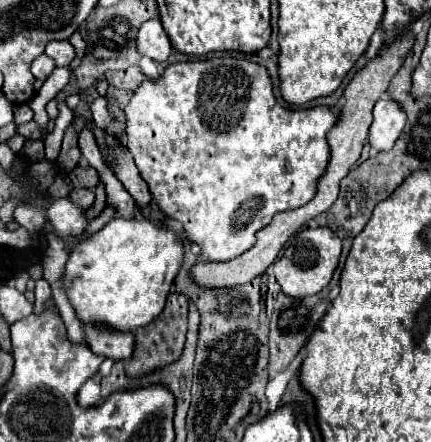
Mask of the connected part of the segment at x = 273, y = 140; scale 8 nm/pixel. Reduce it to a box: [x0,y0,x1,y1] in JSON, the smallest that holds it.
[124,57,336,261]

